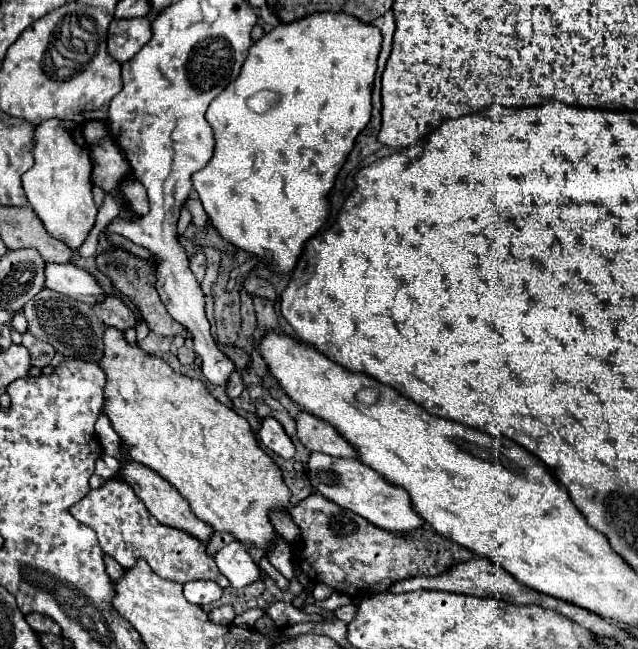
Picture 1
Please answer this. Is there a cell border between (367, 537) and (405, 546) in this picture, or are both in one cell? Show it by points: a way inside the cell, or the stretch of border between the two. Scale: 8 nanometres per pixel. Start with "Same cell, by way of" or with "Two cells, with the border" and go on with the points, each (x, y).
Same cell, by way of (404, 545)

